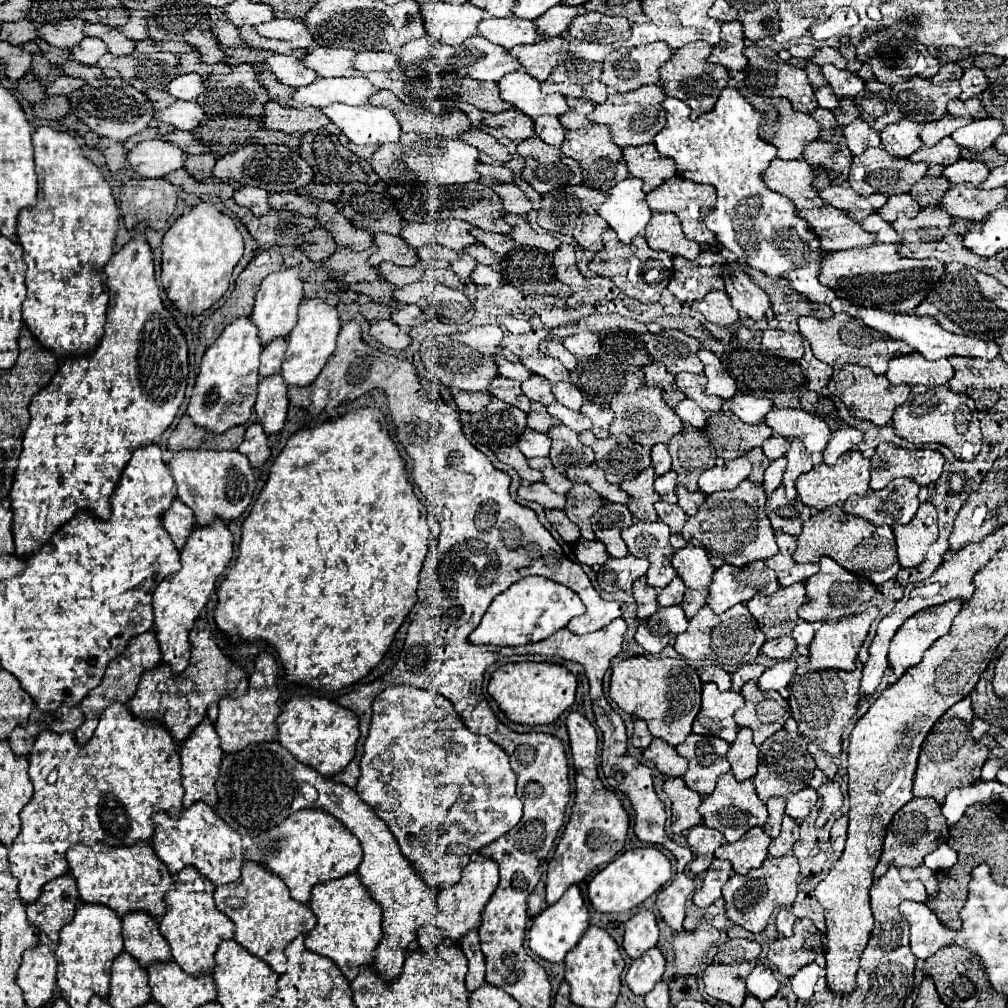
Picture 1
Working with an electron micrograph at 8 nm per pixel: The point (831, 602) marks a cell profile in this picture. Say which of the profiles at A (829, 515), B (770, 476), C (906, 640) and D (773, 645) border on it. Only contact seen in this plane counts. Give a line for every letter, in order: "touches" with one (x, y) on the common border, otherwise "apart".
A: touches (847, 569)
B: apart
C: apart
D: apart

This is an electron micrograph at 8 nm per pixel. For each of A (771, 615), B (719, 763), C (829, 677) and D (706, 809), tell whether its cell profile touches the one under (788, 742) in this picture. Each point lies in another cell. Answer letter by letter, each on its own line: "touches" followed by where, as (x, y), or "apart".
A: apart
B: apart
C: touches (804, 735)
D: touches (756, 792)

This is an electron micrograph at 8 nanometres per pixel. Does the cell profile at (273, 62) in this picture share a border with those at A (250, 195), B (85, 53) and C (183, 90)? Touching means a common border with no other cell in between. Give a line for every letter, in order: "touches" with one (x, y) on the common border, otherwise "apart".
A: apart
B: apart
C: apart

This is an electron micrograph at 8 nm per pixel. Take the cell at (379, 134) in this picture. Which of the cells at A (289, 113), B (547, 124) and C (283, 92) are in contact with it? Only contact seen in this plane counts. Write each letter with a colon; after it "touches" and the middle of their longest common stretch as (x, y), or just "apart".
A: touches (326, 115)
B: apart
C: apart

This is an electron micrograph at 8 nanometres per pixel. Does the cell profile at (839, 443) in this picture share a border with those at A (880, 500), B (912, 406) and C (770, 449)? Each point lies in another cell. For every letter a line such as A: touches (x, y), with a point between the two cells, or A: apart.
A: apart
B: apart
C: apart

